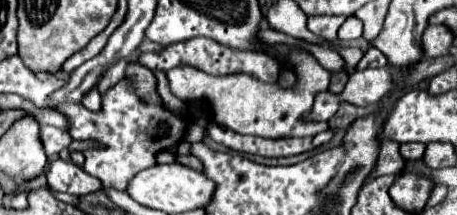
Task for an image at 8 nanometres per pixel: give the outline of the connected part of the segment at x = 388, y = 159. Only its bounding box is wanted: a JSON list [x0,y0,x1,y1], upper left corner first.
[369,139,405,179]

